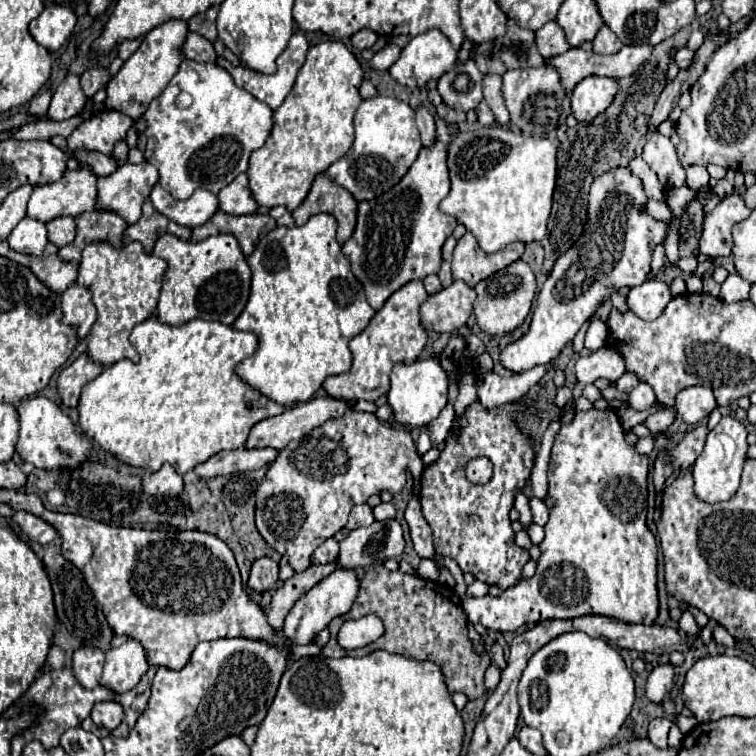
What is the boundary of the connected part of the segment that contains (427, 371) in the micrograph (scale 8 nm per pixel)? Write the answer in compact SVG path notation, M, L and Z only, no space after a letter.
M435 358L417 360L413 364L397 364L391 372L391 388L387 392L387 402L393 410L395 422L409 428L423 428L433 422L447 404L447 380L445 370Z

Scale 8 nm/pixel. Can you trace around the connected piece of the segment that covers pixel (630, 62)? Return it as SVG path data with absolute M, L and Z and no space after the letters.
M651 44L623 46L617 54L611 56L601 56L583 48L571 48L545 62L557 68L565 92L573 92L573 88L587 76L609 76L615 80L631 76L651 54Z

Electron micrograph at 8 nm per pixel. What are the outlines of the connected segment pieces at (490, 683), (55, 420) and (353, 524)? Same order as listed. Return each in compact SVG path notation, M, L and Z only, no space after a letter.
M491 664L491 666L487 668L487 672L485 672L485 688L487 688L487 692L493 692L493 690L497 688L499 676L501 676L501 670Z
M45 396L21 400L17 404L17 416L19 416L19 438L15 450L25 462L31 462L37 468L45 470L59 470L59 468L79 468L81 462L87 458L97 460L97 456L91 452L91 444L87 442L87 438L75 432L71 418Z
M359 504L359 506L353 506L353 510L349 514L347 528L355 530L355 528L361 528L361 526L369 526L373 522L375 522L375 518L373 518L371 506L369 504Z

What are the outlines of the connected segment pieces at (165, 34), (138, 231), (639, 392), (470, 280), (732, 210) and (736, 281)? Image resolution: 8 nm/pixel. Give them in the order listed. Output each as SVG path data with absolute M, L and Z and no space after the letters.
M167 20L161 26L155 26L153 30L149 30L149 34L141 40L141 46L137 48L137 52L123 64L119 74L109 80L105 106L113 110L121 110L127 116L137 120L145 112L149 102L157 98L161 90L165 88L165 84L169 84L169 80L177 74L177 64L181 64L183 60L181 48L185 44L187 32L189 28L187 28L187 22L183 20Z
M145 200L145 204L143 204L143 214L141 214L141 218L139 218L137 224L127 226L127 230L125 230L125 234L123 234L123 244L129 244L129 242L135 242L135 240L137 240L137 242L143 244L143 250L145 250L147 254L151 254L155 240L157 240L161 234L165 234L165 232L177 236L179 240L189 240L189 238L191 238L191 230L189 230L187 226L179 226L179 224L175 224L173 220L165 218L163 214L159 214L159 212L153 208L151 200Z
M641 382L637 388L633 388L629 392L629 404L635 410L649 410L655 404L655 400L657 398L655 398L653 388L649 388L649 384L645 384L645 382Z
M467 232L457 240L457 246L453 250L453 280L465 280L473 288L487 276L517 262L523 256L523 250L523 242L513 242L497 254L487 254L479 248L475 236Z
M733 194L721 200L703 222L703 232L699 236L699 252L709 258L729 256L731 254L731 228L733 224L745 220L751 210L745 206L741 196Z
M729 274L727 280L721 284L721 300L725 302L741 302L749 298L751 284L743 280L739 274Z

